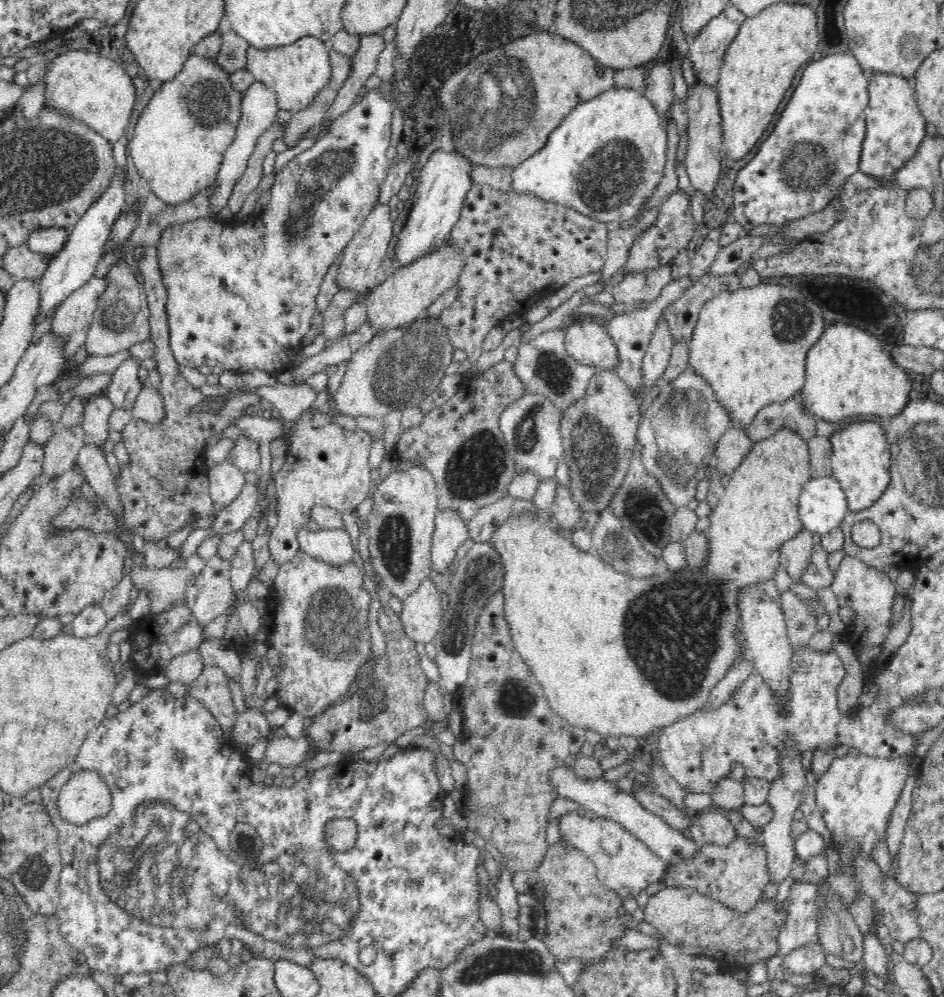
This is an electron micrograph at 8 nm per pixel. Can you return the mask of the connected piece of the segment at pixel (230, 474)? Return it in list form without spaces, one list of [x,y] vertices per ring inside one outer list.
[[[227,459],[224,462],[218,462],[214,468],[209,468],[207,478],[209,495],[215,512],[232,504],[246,483],[244,472]]]

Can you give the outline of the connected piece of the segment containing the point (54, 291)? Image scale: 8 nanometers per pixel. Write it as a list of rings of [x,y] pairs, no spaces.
[[[116,166],[108,188],[69,230],[69,238],[63,249],[55,253],[48,270],[38,280],[40,284],[40,310],[36,313],[36,325],[46,320],[46,314],[49,310],[60,307],[68,296],[71,296],[78,288],[85,286],[93,278],[97,270],[96,266],[103,259],[102,250],[106,246],[110,228],[120,217],[120,211],[124,207],[124,185],[122,185],[121,170]]]

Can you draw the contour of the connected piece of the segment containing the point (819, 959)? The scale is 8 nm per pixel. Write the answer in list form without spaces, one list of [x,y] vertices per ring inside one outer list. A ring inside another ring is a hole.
[[[816,940],[787,954],[781,966],[792,975],[799,977],[800,974],[813,974],[825,963],[825,958],[826,952],[823,944],[820,940]]]

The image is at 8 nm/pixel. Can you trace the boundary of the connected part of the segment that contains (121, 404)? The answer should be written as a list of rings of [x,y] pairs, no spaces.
[[[134,358],[122,361],[112,373],[110,385],[103,390],[115,409],[132,412],[134,404],[143,390],[138,379],[140,362]]]

